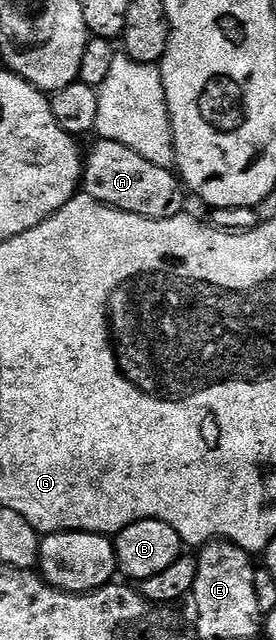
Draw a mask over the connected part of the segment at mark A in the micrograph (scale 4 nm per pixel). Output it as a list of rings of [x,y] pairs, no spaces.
[[[100,138],[99,144],[85,155],[83,165],[82,194],[93,197],[107,207],[115,207],[125,213],[140,215],[146,219],[172,219],[184,214],[183,207],[189,200],[178,174],[172,168],[155,165],[112,139]]]

